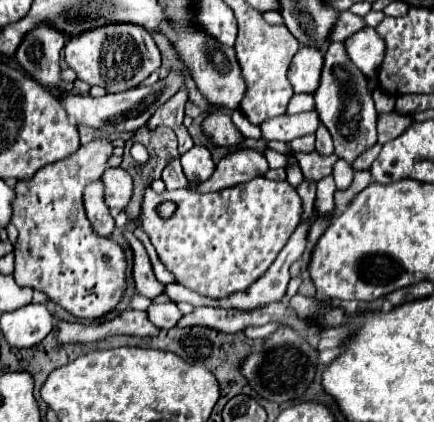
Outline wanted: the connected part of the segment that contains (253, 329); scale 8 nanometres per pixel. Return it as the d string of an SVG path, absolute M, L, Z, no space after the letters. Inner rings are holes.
M268 323L266 326L250 326L250 328L244 328L242 332L244 332L244 336L248 336L248 338L266 338L270 332L274 332L276 328L280 328L285 326L280 323Z

